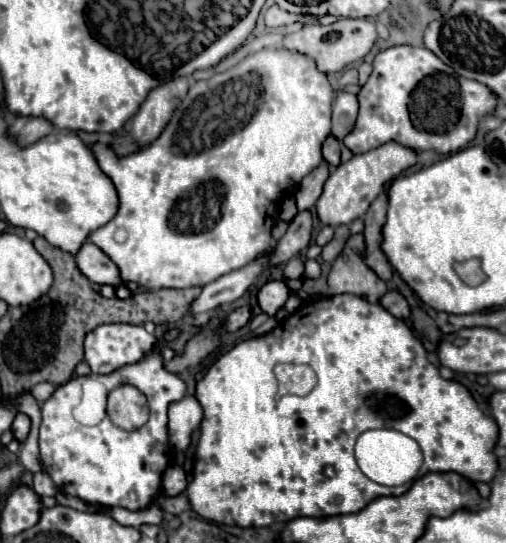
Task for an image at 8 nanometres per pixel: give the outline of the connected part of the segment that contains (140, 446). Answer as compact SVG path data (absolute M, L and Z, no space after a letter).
M157 352L147 354L139 364L123 366L111 374L95 376L107 390L123 384L139 388L151 408L149 422L133 432L117 428L111 420L101 420L97 426L83 426L73 418L73 408L81 400L81 378L71 378L59 386L43 404L43 420L39 426L39 450L43 470L51 476L63 494L77 496L89 504L121 506L127 510L143 510L161 490L161 474L171 460L171 444L167 436L169 404L185 396L185 382L165 370L163 358Z

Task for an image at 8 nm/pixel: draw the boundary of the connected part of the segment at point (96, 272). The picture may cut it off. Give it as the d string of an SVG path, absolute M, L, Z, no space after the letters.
M85 242L79 250L79 254L75 256L75 262L79 266L79 270L95 284L109 284L113 288L117 286L127 286L131 292L137 292L137 284L129 284L125 280L121 280L121 272L119 268L109 260L109 256L105 256L105 252L101 252L95 244Z

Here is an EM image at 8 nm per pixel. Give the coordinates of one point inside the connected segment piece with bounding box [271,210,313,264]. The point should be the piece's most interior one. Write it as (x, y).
(297, 238)

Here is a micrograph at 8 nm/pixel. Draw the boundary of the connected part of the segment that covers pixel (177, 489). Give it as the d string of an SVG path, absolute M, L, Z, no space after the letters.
M169 466L165 470L165 476L163 476L163 494L165 496L177 496L177 494L183 494L187 488L187 478L185 478L185 472L181 466Z

